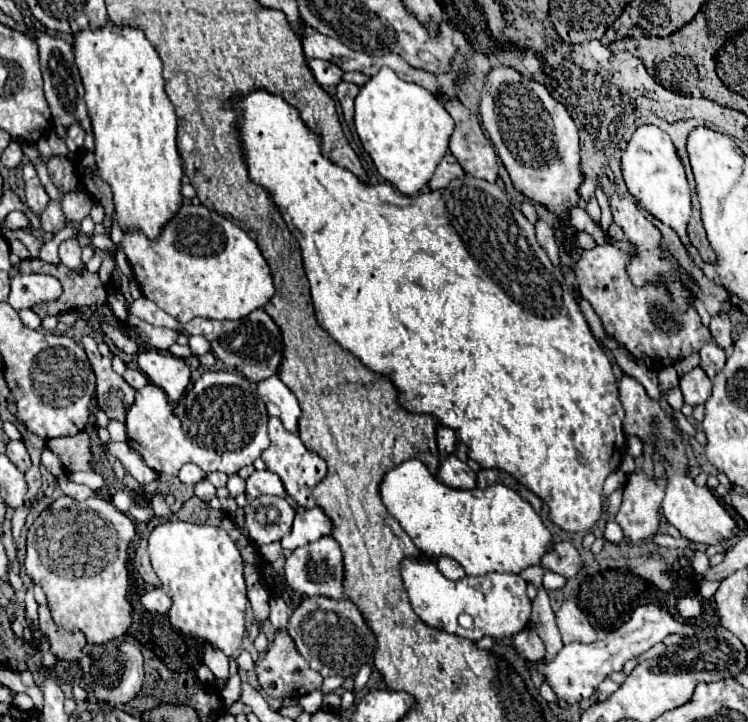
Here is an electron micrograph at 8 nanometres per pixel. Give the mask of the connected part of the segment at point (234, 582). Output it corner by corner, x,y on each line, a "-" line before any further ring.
167,520
155,526
147,540
147,552
161,590
173,600
169,622
199,644
211,644
225,656
237,658
245,638
245,578
243,558
223,528

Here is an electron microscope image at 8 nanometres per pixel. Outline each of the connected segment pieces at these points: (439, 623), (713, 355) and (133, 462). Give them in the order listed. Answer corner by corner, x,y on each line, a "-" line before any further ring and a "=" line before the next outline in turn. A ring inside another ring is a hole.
403,560
403,582
411,600
415,614
429,626
437,630
445,630
449,634
457,634
469,638
473,642
481,640
483,636
505,638
511,634
521,632
529,626
531,616
531,600
525,594
527,582
515,574
501,574
491,572
485,576
465,576
461,580
447,580
431,560
-
461,614
469,614
473,618
473,628
461,628
457,618
=
715,342
705,344
705,346
701,348
699,356
701,356
701,364
699,364
699,366
705,370
705,374
707,374
709,378
713,378
713,376
715,376
717,372
721,372
723,366
725,366
725,350
719,348
=
107,442
105,448
107,448
107,450
123,464
123,468
125,468
135,480
139,480
141,484
149,484
149,482
155,480
155,472
153,472
149,466
145,466
143,458
141,458
137,452
133,452
133,450
127,446
127,442

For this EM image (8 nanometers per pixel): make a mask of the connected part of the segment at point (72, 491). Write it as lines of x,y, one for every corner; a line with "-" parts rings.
63,474
63,476
59,476
59,478
57,478
57,482
59,482
61,492
63,492
65,496
73,498
73,500
85,500
85,498
89,498
89,496
93,496
93,494
95,494
95,492
93,492
91,488
87,488
87,486
79,486
79,484
69,482
69,480
65,478
65,474

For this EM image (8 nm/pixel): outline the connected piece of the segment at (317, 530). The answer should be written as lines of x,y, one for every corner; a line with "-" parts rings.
315,506
311,510
305,510
303,514
295,514
291,532
281,540
281,546
295,550
327,534
331,534
331,520
319,506

